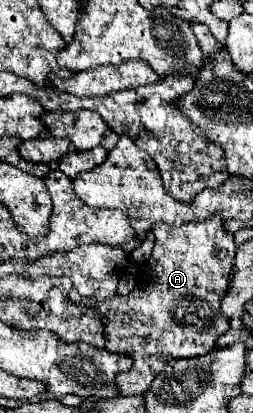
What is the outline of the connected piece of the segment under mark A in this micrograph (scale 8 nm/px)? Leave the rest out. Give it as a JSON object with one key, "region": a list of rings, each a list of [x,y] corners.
{"region":[[[213,215],[205,221],[185,223],[181,227],[155,223],[151,229],[155,235],[155,247],[151,261],[145,271],[137,277],[135,289],[129,295],[115,295],[109,301],[97,303],[97,311],[105,325],[105,349],[127,355],[133,361],[133,367],[125,373],[119,373],[119,395],[143,395],[153,383],[155,375],[163,371],[165,363],[171,359],[189,359],[195,355],[205,355],[213,349],[217,337],[229,329],[227,317],[221,313],[221,299],[231,283],[231,267],[235,261],[235,243],[233,235],[223,229],[221,217]]]}

